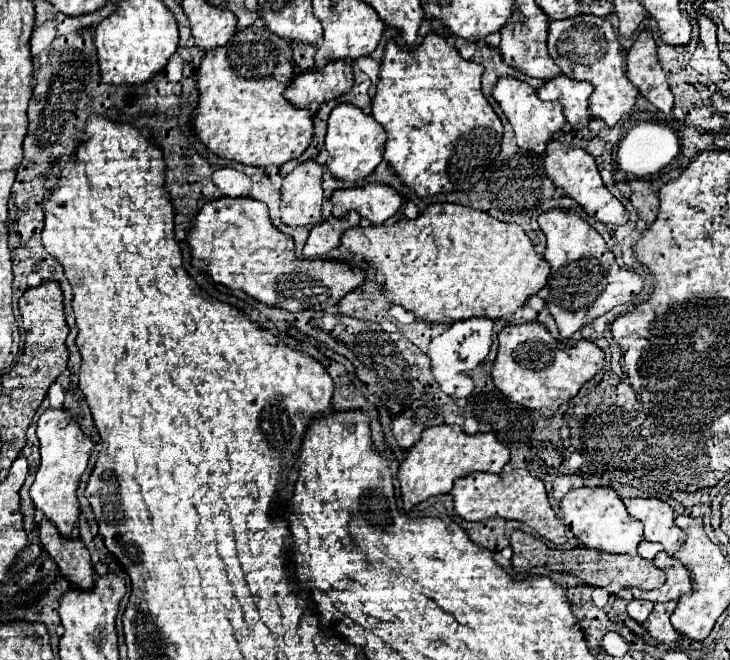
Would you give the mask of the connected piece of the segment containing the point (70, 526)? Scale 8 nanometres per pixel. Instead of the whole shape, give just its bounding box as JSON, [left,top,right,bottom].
[30,410,92,538]

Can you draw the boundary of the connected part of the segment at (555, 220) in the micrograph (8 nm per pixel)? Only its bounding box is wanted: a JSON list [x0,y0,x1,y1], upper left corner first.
[538,208,644,338]

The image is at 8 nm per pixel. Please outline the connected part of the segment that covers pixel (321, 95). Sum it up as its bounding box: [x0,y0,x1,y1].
[284,60,352,114]

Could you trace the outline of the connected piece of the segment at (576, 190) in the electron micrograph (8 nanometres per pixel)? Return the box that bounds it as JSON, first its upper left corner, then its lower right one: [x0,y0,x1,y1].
[544,140,630,224]

